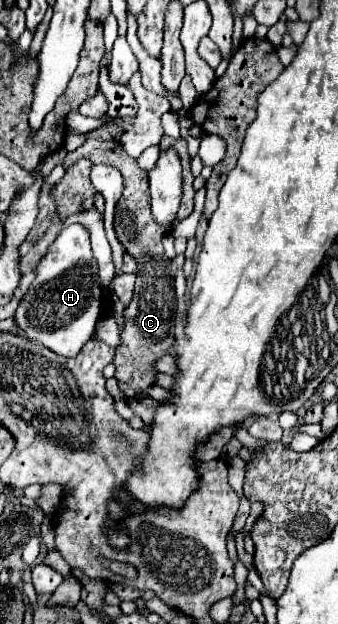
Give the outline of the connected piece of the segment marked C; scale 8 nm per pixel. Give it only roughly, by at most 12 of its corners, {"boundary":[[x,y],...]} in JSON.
{"boundary":[[118,141],[64,157],[124,177],[114,229],[138,263],[114,377],[154,377],[174,345],[174,271],[150,213],[148,173]]}

